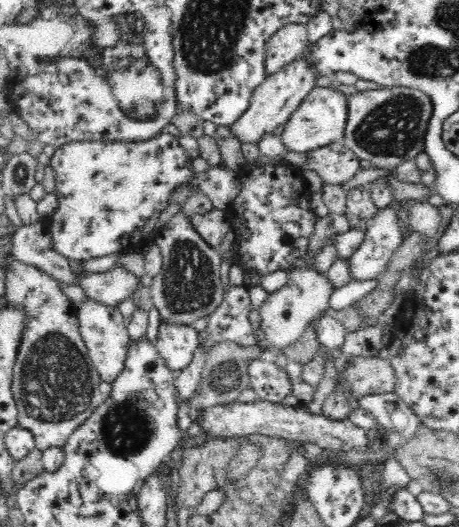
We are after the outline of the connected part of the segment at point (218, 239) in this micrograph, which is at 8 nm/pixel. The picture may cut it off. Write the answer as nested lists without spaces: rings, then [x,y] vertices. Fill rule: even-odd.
[[[213,209],[205,214],[195,214],[190,217],[193,228],[211,248],[221,246],[227,232],[232,230],[230,223],[225,218],[221,209]]]

